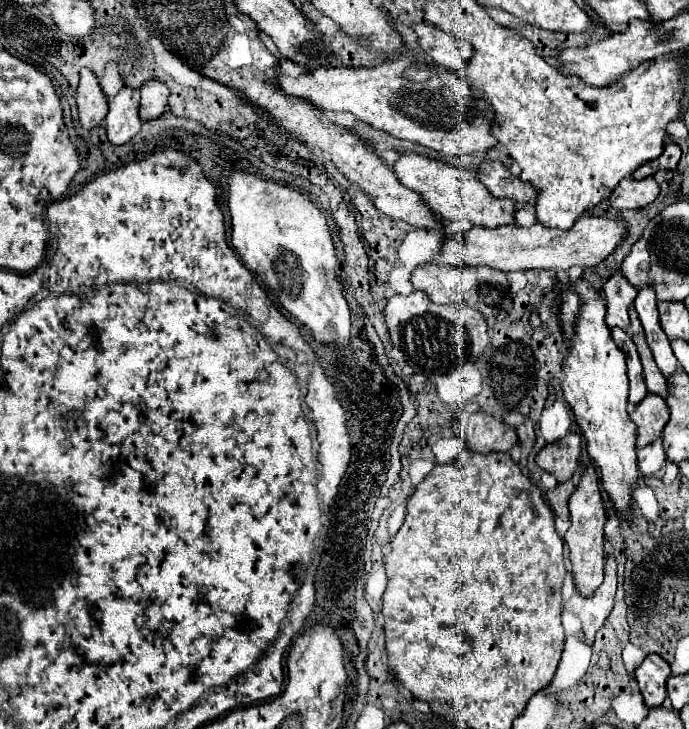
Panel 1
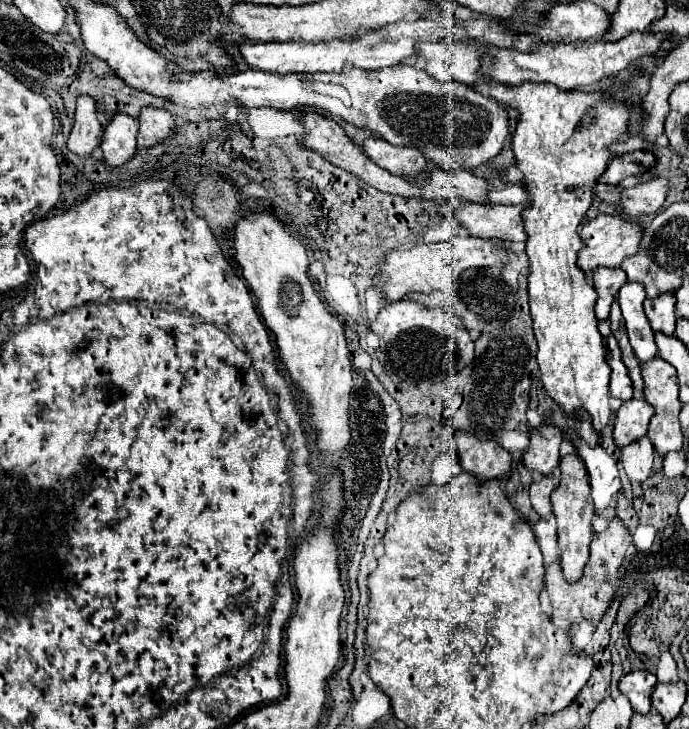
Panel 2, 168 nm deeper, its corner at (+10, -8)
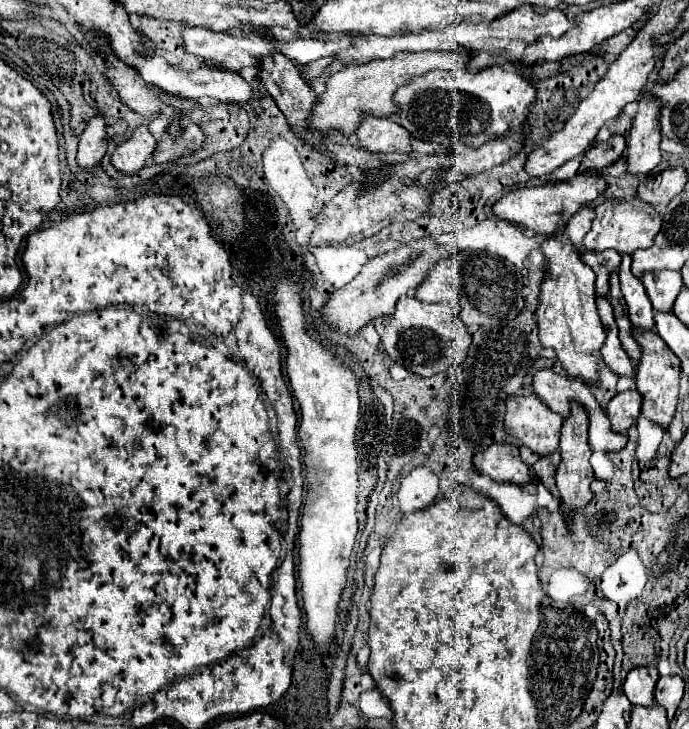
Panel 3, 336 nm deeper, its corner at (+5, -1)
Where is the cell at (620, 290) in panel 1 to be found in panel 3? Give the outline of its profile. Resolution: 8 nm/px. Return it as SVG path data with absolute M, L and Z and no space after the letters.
M583 252L581 260L597 274L597 296L605 298L609 294L609 274L619 268L621 254L611 252Z

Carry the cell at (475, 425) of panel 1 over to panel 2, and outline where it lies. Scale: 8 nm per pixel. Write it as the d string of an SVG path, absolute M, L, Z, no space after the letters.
M466 431L454 435L462 469L480 481L512 475L512 455L496 441L478 441Z

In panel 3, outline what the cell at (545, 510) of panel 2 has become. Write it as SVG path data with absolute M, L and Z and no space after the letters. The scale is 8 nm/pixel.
M555 452L555 454L551 454L551 456L539 458L539 460L533 464L533 470L535 470L539 482L541 482L555 498L559 498L559 492L557 492L557 488L555 488L555 472L557 472L559 462L561 462L561 456L559 456L559 452Z

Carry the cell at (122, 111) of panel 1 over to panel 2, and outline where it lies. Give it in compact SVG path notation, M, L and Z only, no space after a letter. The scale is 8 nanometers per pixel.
M116 113L114 119L104 127L102 151L104 161L110 167L120 167L136 155L136 135L138 121L126 113Z

